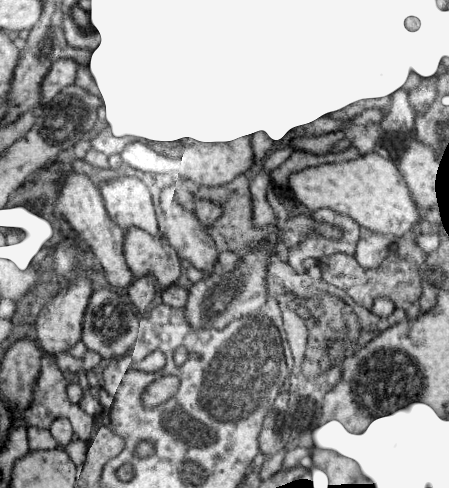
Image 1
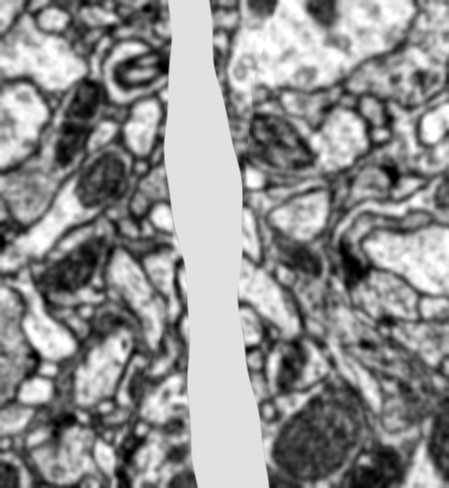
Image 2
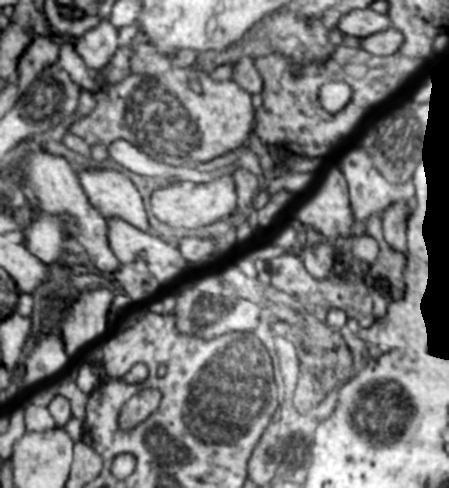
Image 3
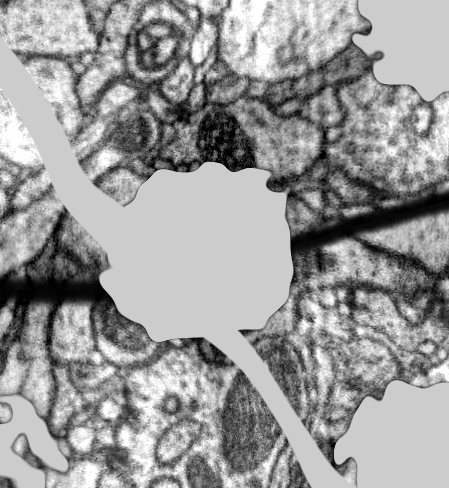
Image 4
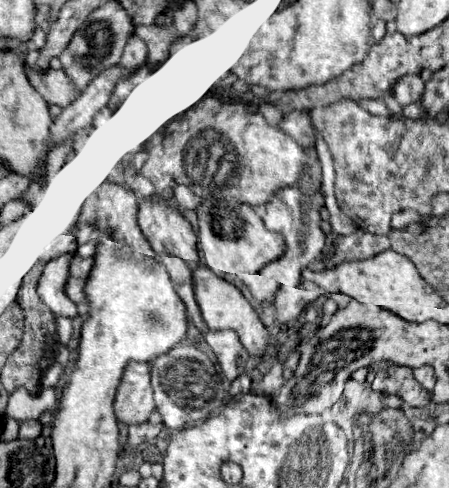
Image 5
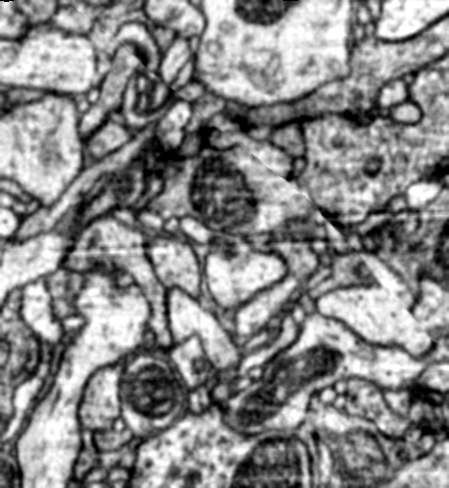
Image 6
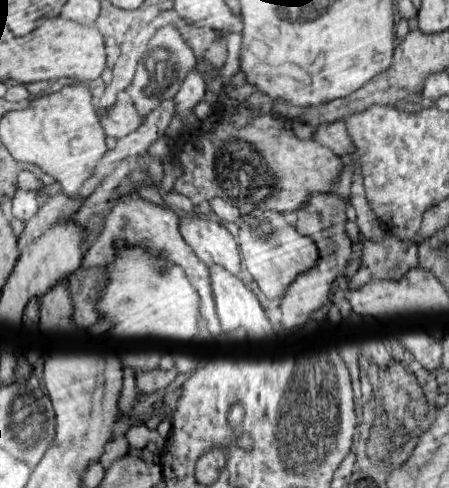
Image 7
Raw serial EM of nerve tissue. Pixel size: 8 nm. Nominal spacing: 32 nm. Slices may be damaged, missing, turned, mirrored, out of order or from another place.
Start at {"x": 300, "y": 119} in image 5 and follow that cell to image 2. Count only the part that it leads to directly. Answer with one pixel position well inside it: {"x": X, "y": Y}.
{"x": 373, "y": 108}

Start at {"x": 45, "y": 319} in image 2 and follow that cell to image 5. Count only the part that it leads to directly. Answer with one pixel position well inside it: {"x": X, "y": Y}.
{"x": 51, "y": 287}

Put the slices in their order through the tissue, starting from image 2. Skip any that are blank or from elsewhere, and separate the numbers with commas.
2, 1, 3, 4, 6, 7, 5

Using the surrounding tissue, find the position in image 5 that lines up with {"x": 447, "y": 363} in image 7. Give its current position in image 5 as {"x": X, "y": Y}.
{"x": 437, "y": 402}

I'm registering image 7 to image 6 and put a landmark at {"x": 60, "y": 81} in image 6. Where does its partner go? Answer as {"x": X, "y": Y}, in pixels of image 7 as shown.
{"x": 76, "y": 72}

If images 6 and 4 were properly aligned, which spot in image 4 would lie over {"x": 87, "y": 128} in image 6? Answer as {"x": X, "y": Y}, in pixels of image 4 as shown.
{"x": 85, "y": 87}

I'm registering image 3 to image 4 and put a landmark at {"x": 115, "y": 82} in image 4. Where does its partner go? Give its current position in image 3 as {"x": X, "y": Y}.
{"x": 32, "y": 35}

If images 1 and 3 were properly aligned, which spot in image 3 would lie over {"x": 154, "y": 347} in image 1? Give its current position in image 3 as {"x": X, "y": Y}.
{"x": 138, "y": 359}

